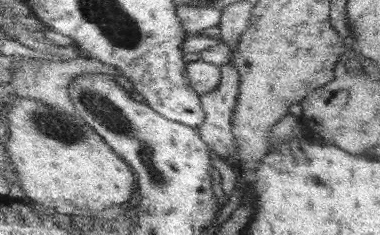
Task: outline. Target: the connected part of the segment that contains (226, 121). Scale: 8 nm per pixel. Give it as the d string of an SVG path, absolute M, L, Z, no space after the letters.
M234 63L222 64L219 68L222 72L220 85L212 93L201 96L206 119L197 130L210 149L227 159L228 155L237 154L233 117L239 102L241 73Z

